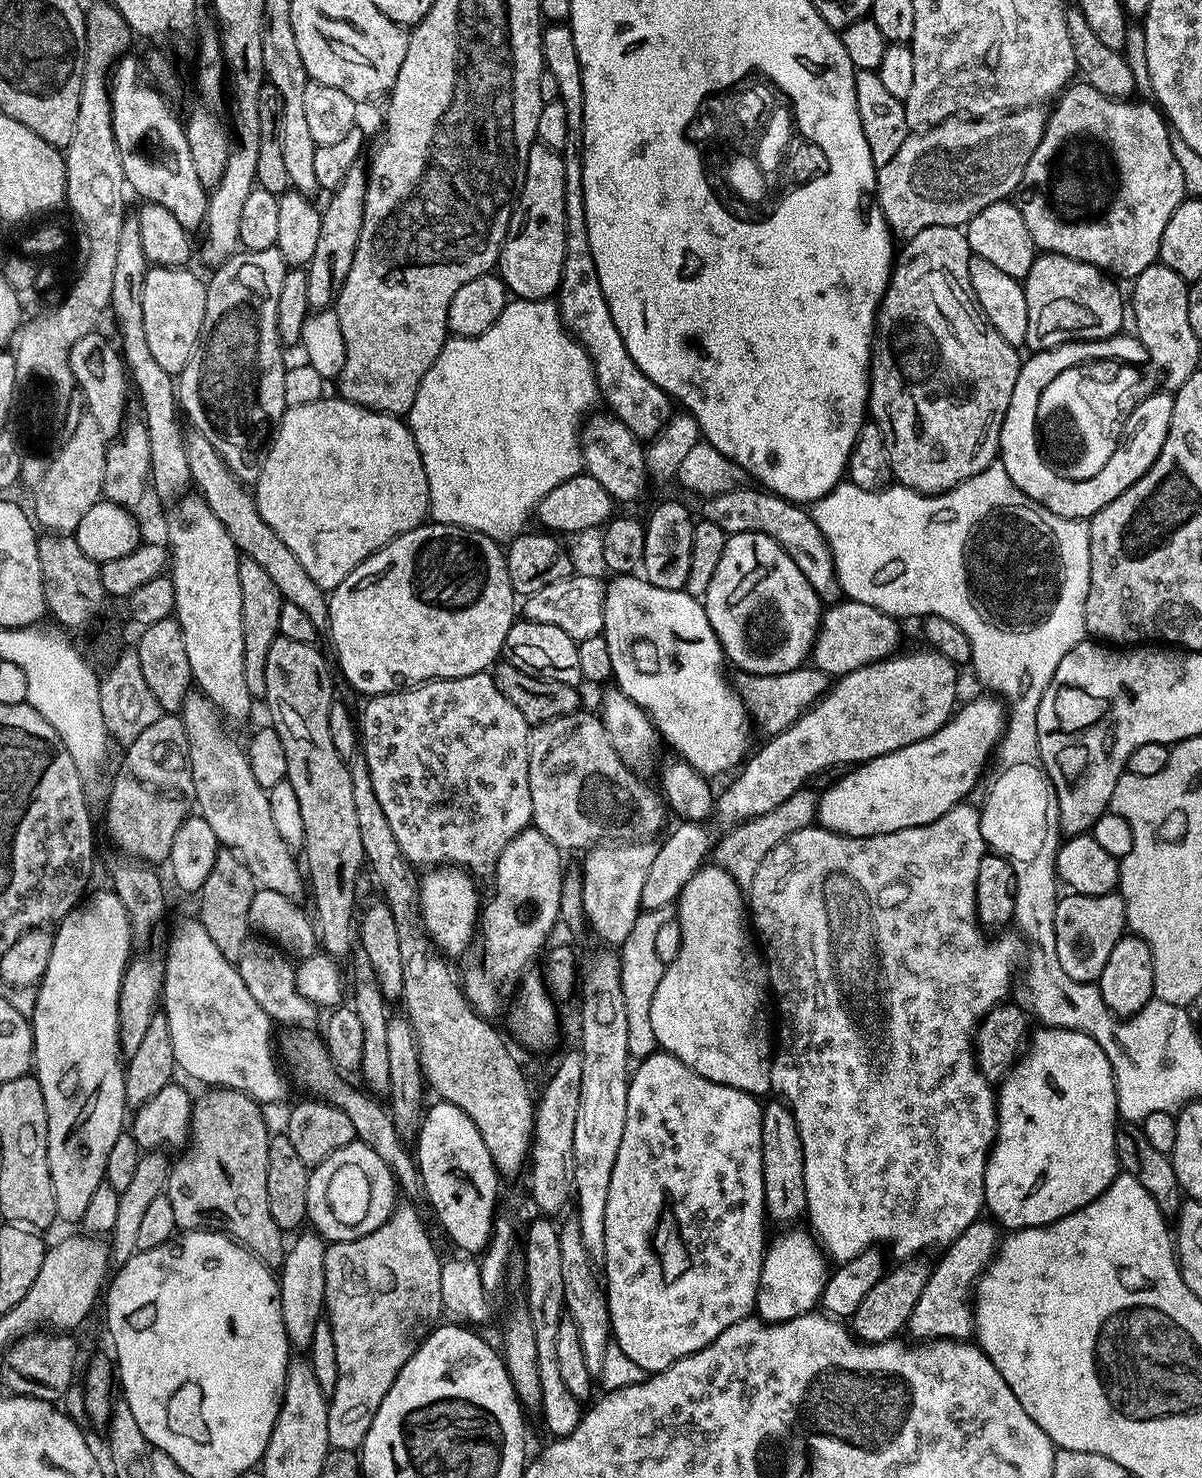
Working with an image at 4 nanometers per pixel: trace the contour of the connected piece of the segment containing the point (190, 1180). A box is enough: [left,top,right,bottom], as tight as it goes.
[166,1087,282,1253]

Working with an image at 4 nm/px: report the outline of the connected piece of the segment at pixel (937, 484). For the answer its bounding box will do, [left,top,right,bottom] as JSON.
[868,226,1022,494]

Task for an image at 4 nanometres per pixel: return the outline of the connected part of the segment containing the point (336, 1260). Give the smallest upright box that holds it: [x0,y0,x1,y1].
[324,1202,444,1452]

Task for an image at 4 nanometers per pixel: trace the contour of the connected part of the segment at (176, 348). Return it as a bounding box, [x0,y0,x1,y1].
[142,267,209,377]

